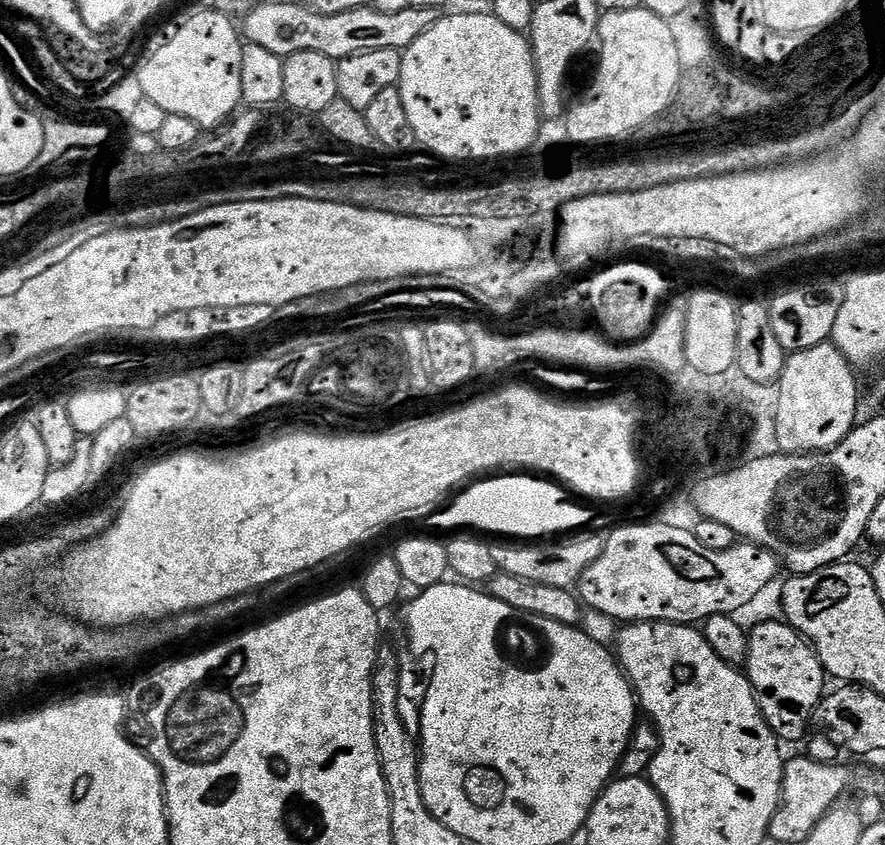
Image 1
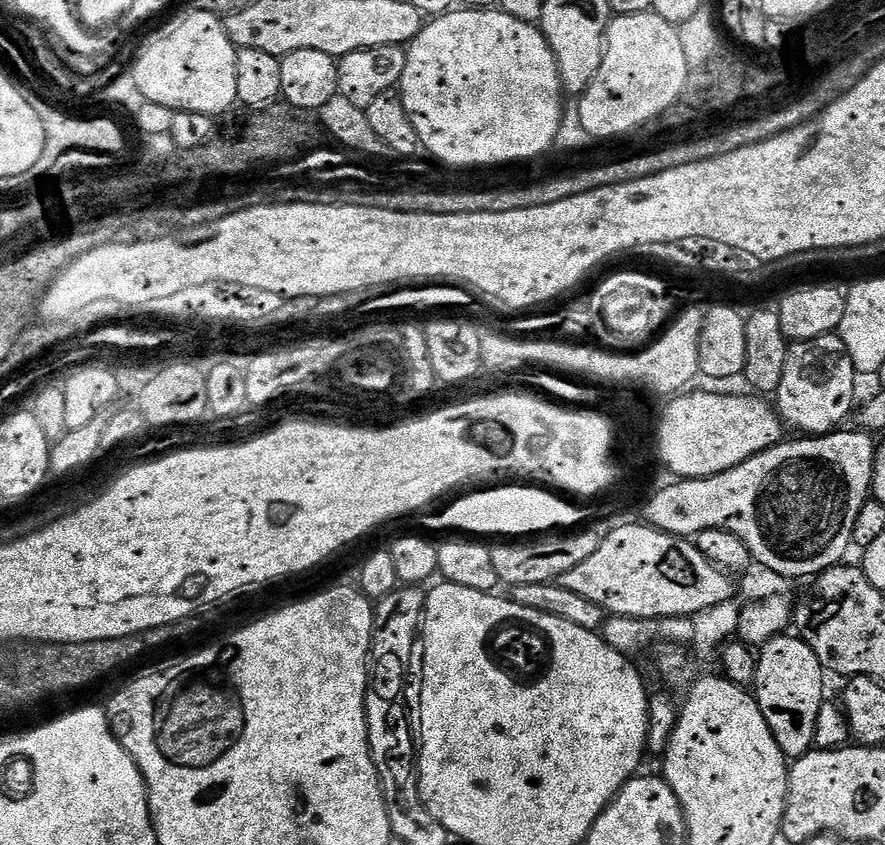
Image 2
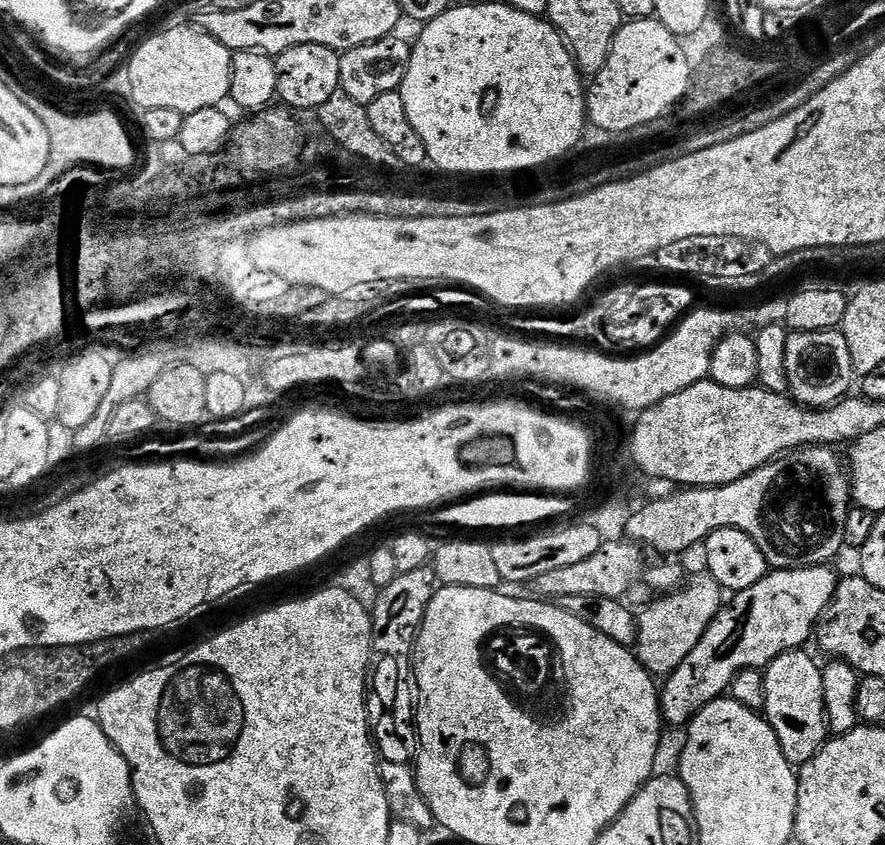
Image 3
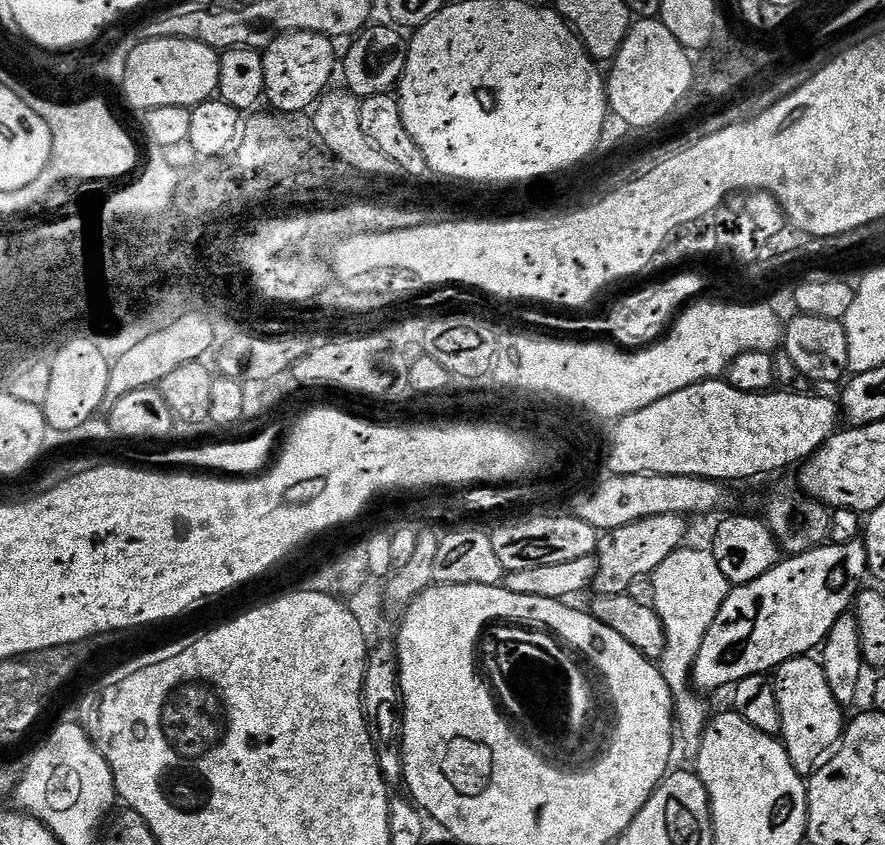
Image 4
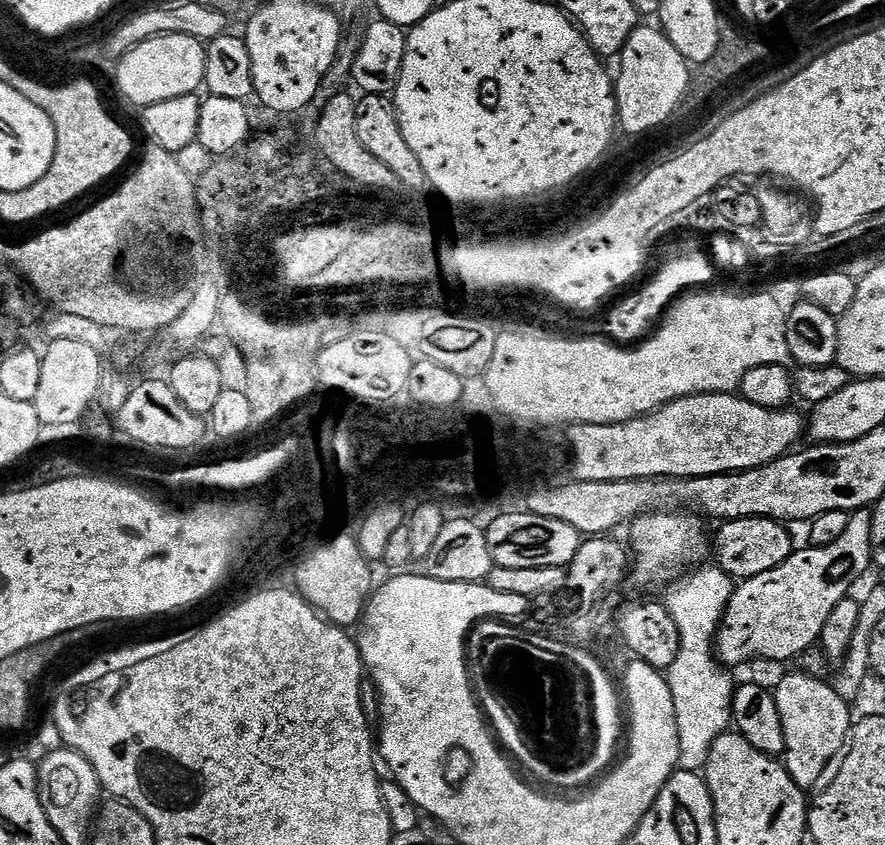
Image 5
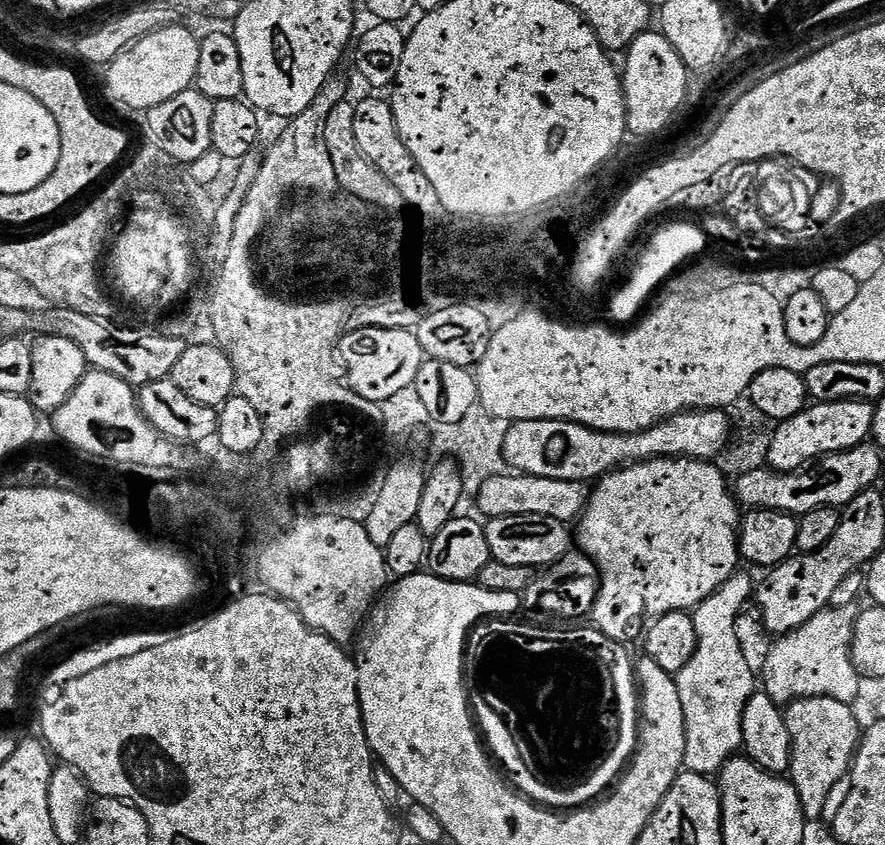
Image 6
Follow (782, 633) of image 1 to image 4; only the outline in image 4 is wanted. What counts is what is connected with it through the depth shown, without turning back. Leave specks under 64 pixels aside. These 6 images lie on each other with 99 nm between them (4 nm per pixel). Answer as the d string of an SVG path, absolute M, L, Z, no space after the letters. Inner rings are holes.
M811 655L799 656L775 669L774 689L780 711L779 735L790 762L796 772L811 774L840 743L846 727L846 716L840 713L843 712L841 705L830 694L819 659Z

